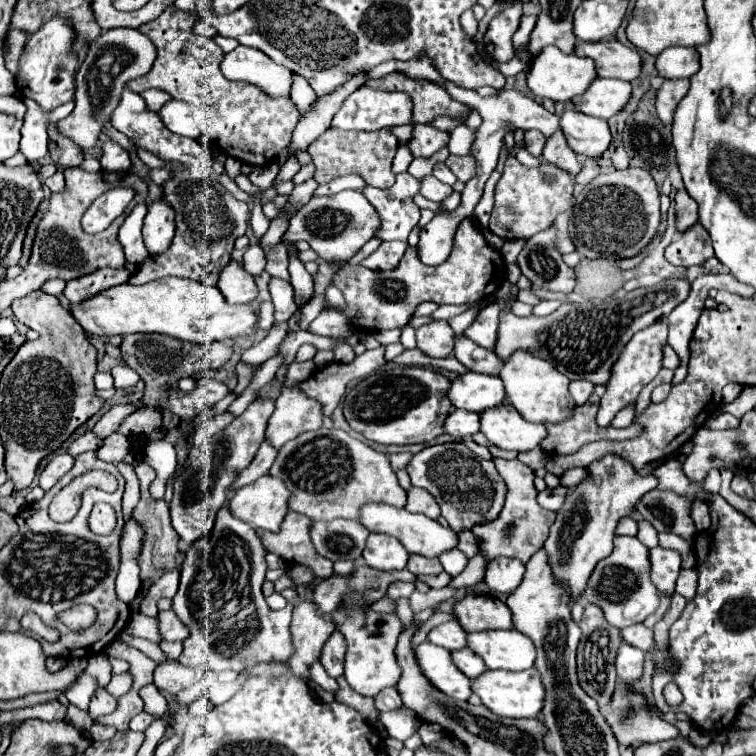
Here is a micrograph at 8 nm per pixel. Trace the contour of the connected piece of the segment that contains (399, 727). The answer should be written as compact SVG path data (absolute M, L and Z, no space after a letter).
M405 706L398 711L381 712L380 721L388 736L402 742L409 738L419 726L416 714Z

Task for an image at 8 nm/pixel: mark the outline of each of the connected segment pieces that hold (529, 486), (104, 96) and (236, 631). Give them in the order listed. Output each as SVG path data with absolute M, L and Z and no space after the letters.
M495 458L493 462L495 462L501 478L505 478L507 500L505 500L505 506L497 520L493 520L489 524L479 524L479 536L477 536L479 548L489 560L497 558L491 554L519 554L513 558L527 562L547 540L549 528L555 520L555 512L549 512L537 504L537 490L533 486L535 474L529 466L525 466L519 460L503 460L503 458Z
M115 28L103 32L91 46L77 72L75 90L75 110L57 122L57 132L69 136L83 150L93 148L99 140L105 120L109 120L113 108L119 102L119 94L131 78L139 78L151 70L155 62L153 42L133 28Z
M225 506L217 512L217 522L213 532L203 540L193 542L191 548L185 552L181 564L179 592L173 598L173 612L191 632L189 638L183 642L183 652L179 656L179 662L183 666L195 670L207 668L213 672L221 672L221 670L243 672L245 668L253 668L253 664L283 662L291 656L293 648L291 648L289 624L291 624L294 605L288 603L283 610L275 610L275 612L267 608L267 602L261 592L261 576L259 576L259 566L267 566L265 562L267 552L255 534L257 532L249 524L237 520Z

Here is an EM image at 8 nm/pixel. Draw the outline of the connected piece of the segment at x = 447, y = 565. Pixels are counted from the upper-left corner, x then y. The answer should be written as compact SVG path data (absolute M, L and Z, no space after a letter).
M453 548L453 550L447 550L439 556L439 562L441 566L445 568L445 572L449 572L451 576L457 576L459 572L463 572L463 568L467 566L467 556L459 550L459 548Z

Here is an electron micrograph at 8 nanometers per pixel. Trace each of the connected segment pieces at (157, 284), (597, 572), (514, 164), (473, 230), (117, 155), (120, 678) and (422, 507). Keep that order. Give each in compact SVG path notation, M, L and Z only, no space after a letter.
M161 278L143 286L119 284L83 300L81 304L71 304L69 312L81 328L91 336L125 336L135 332L159 332L169 334L179 340L211 344L215 340L227 340L241 334L253 334L257 316L251 304L229 306L219 292L219 288L205 286L189 278Z
M617 536L613 552L603 558L601 564L597 564L581 598L597 604L605 612L607 622L619 630L645 622L645 618L651 616L659 606L659 592L653 588L649 578L649 548L637 538Z
M507 156L503 174L495 186L495 206L491 212L489 228L493 234L513 240L513 238L529 238L537 232L551 228L557 214L565 212L571 204L575 182L569 178L569 172L561 172L561 168L543 162L539 168L525 168L519 164L515 156Z
M465 218L461 224L459 224L459 230L455 234L455 248L451 252L451 256L439 264L439 266L425 266L419 256L417 256L417 250L413 246L407 248L401 264L391 270L391 272L373 272L373 270L367 270L363 266L355 266L355 264L345 264L335 276L333 276L333 286L337 286L343 296L345 296L345 308L329 308L329 310L335 310L335 312L341 312L349 318L349 322L359 330L359 332L367 332L367 334L375 334L379 330L387 330L387 328L403 328L409 324L409 320L413 318L415 314L415 308L425 302L425 300L431 300L431 302L437 302L437 304L457 304L457 306L463 306L463 304L477 304L481 302L483 298L491 296L499 284L503 282L505 278L505 262L501 258L501 254L495 250L495 248L489 248L489 244L485 242L483 234L479 232L477 224L471 220L471 218Z
M107 142L103 146L101 170L105 170L105 172L129 172L129 168L131 168L129 154L117 142Z
M127 671L123 674L113 675L111 681L106 686L106 690L109 694L118 699L130 690L132 683L132 675L130 671Z
M411 486L407 494L409 494L409 498L407 498L405 510L409 510L409 512L419 512L419 514L425 514L425 516L429 516L429 518L439 518L439 514L441 514L441 512L439 512L439 504L435 502L435 498L433 498L427 490Z

